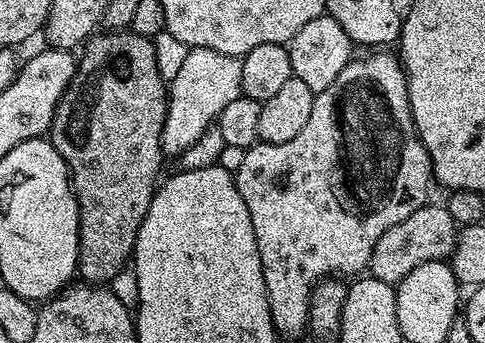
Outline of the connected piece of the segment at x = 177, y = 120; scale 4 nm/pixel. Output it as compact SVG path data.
M207 47L189 49L186 59L170 82L164 130L161 134L165 155L179 157L210 128L222 110L242 95L242 62L237 56L220 54Z

